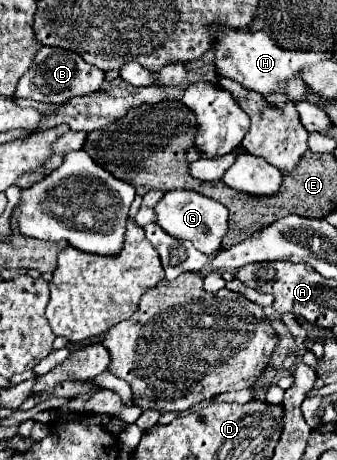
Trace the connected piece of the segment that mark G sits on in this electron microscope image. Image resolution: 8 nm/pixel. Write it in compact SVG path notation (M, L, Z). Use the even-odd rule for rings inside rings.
M167 191L165 197L155 207L157 225L161 225L167 233L179 239L191 241L201 253L213 255L221 249L221 239L227 233L227 207L207 199L201 193L189 191Z

